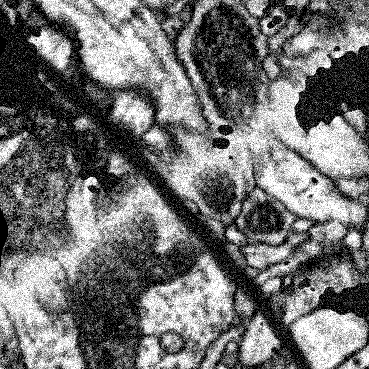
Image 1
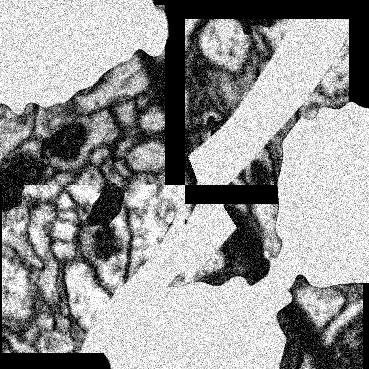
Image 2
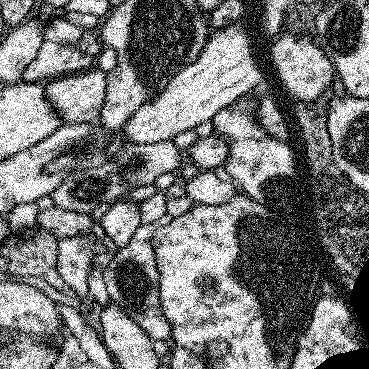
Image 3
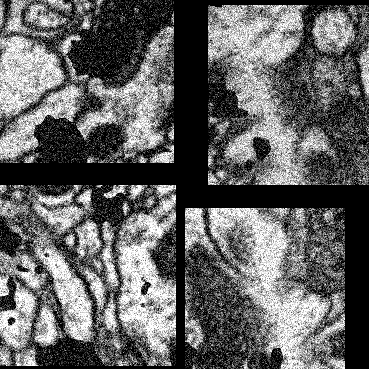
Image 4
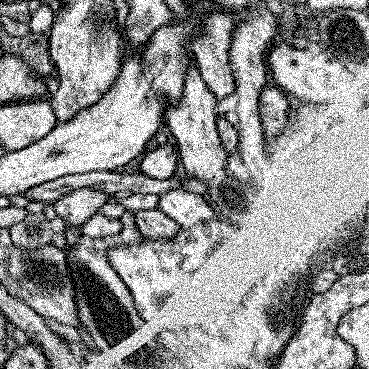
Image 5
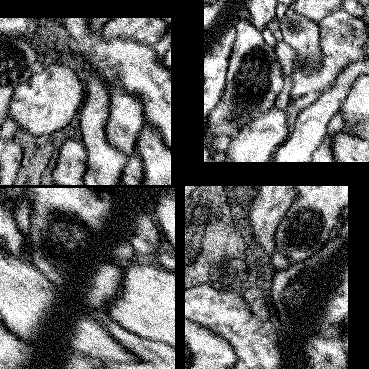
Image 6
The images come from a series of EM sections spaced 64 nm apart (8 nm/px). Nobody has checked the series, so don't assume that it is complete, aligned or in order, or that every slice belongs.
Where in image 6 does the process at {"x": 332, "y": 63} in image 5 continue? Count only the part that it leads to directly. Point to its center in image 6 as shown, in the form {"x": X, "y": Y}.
{"x": 43, "y": 105}

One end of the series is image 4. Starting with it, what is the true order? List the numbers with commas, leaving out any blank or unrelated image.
4, 1, 2, 3, 6, 5

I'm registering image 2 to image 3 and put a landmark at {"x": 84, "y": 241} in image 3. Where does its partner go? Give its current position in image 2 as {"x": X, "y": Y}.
{"x": 51, "y": 203}

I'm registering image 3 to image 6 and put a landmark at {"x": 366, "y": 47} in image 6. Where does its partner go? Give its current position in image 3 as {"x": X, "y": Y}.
{"x": 13, "y": 259}

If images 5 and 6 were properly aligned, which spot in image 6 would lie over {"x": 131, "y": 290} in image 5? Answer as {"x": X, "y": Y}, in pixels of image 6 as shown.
{"x": 227, "y": 61}

